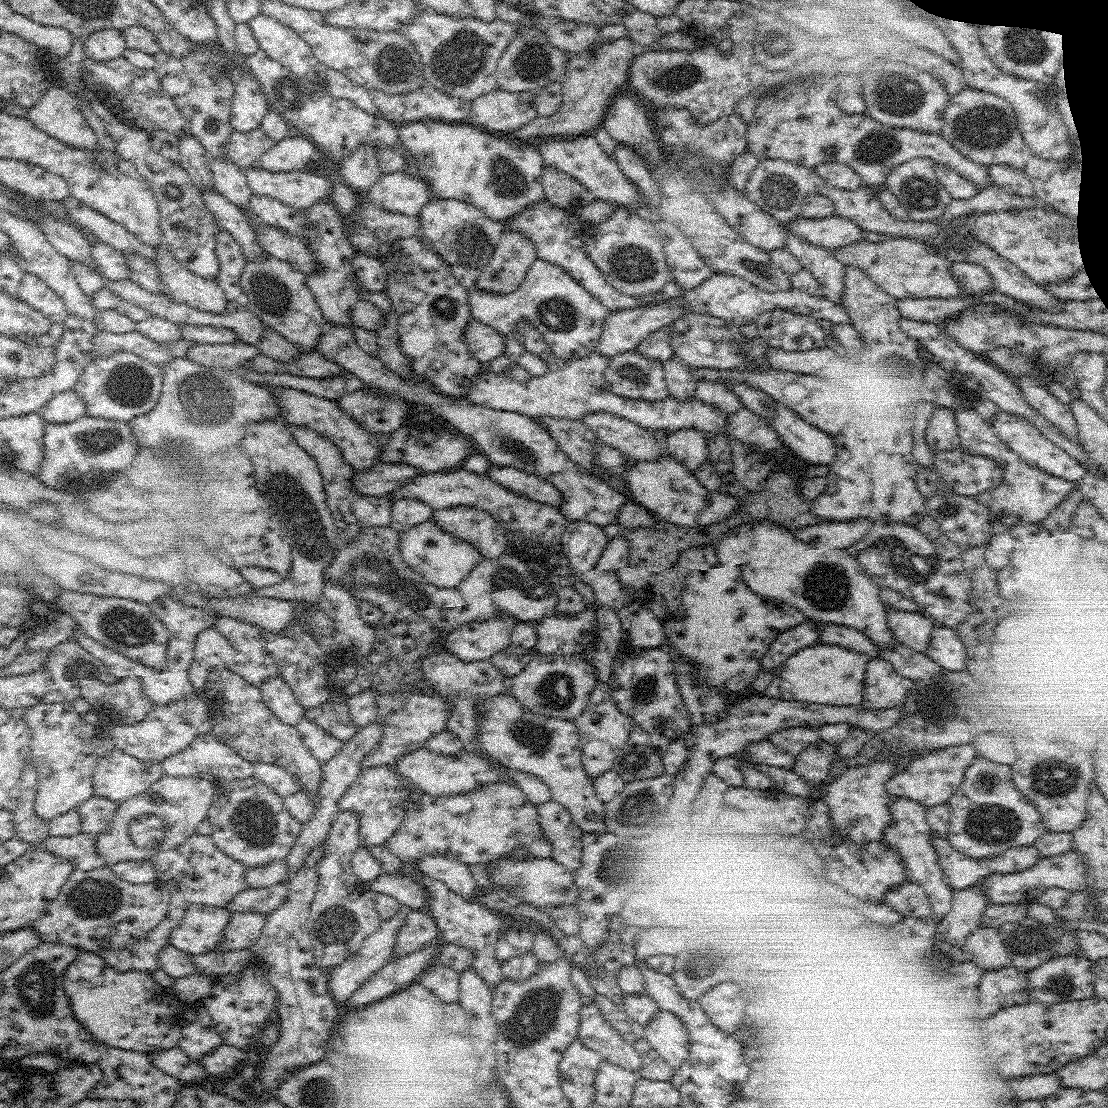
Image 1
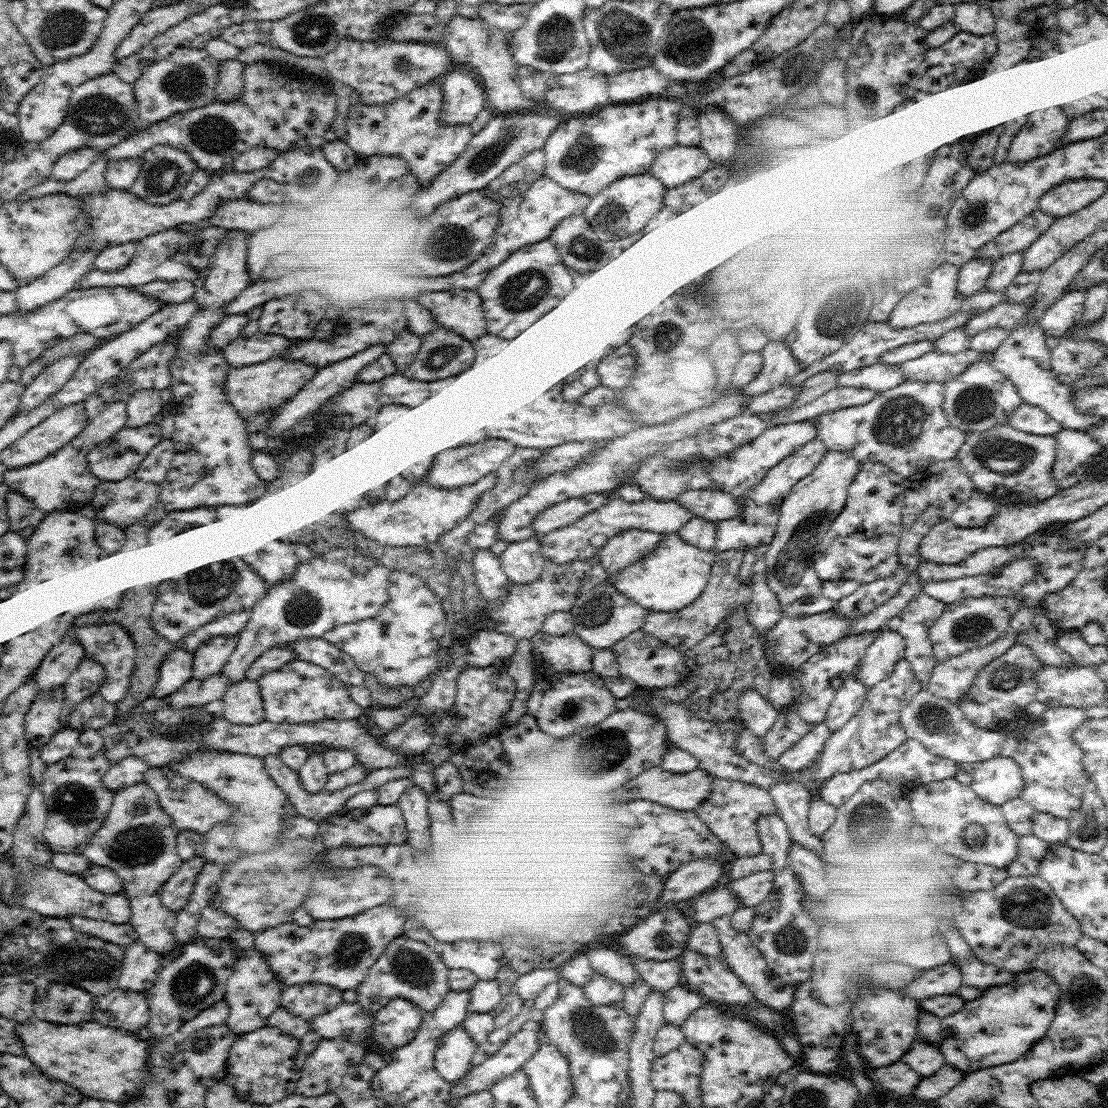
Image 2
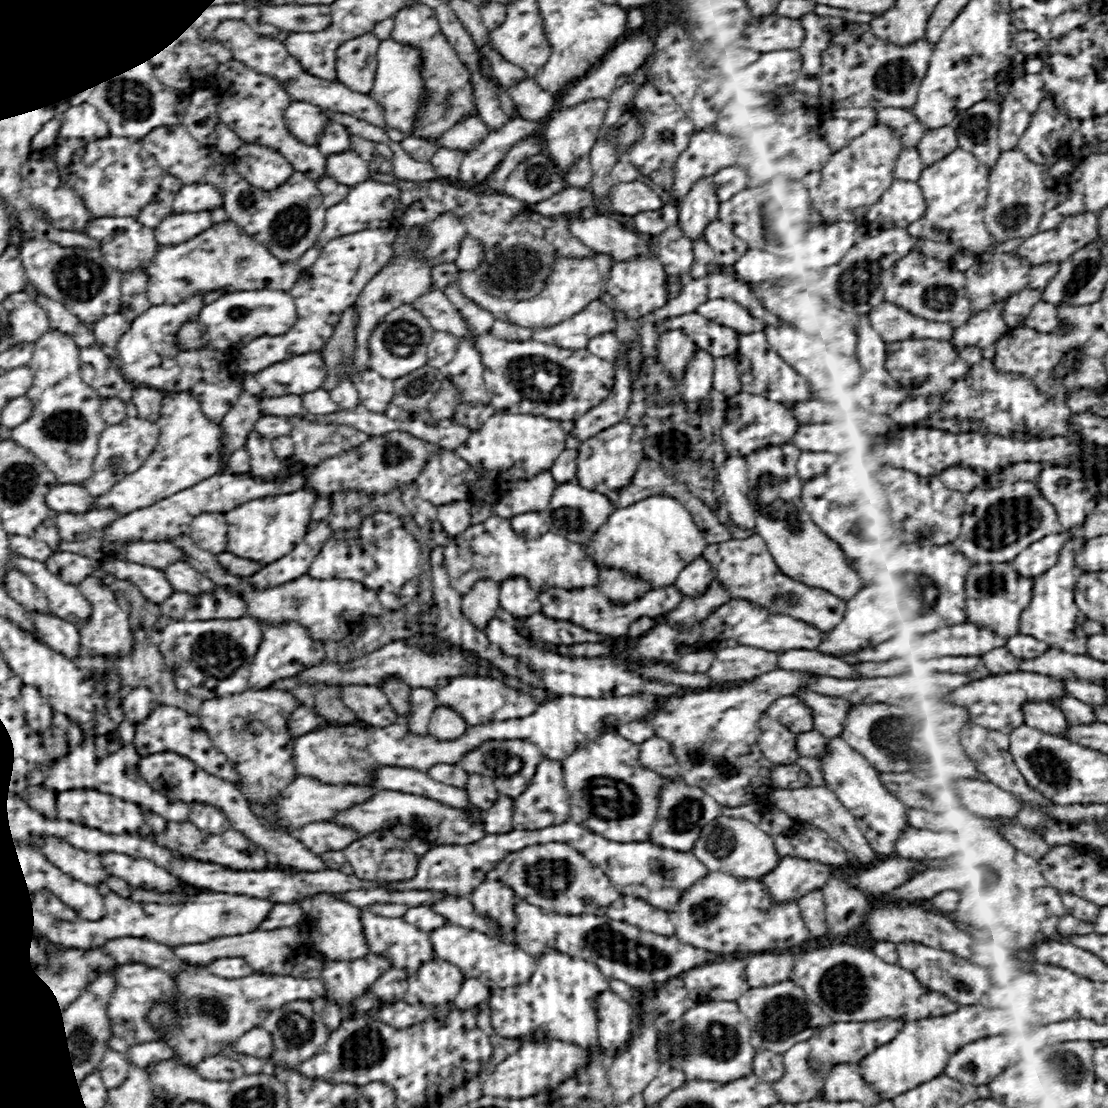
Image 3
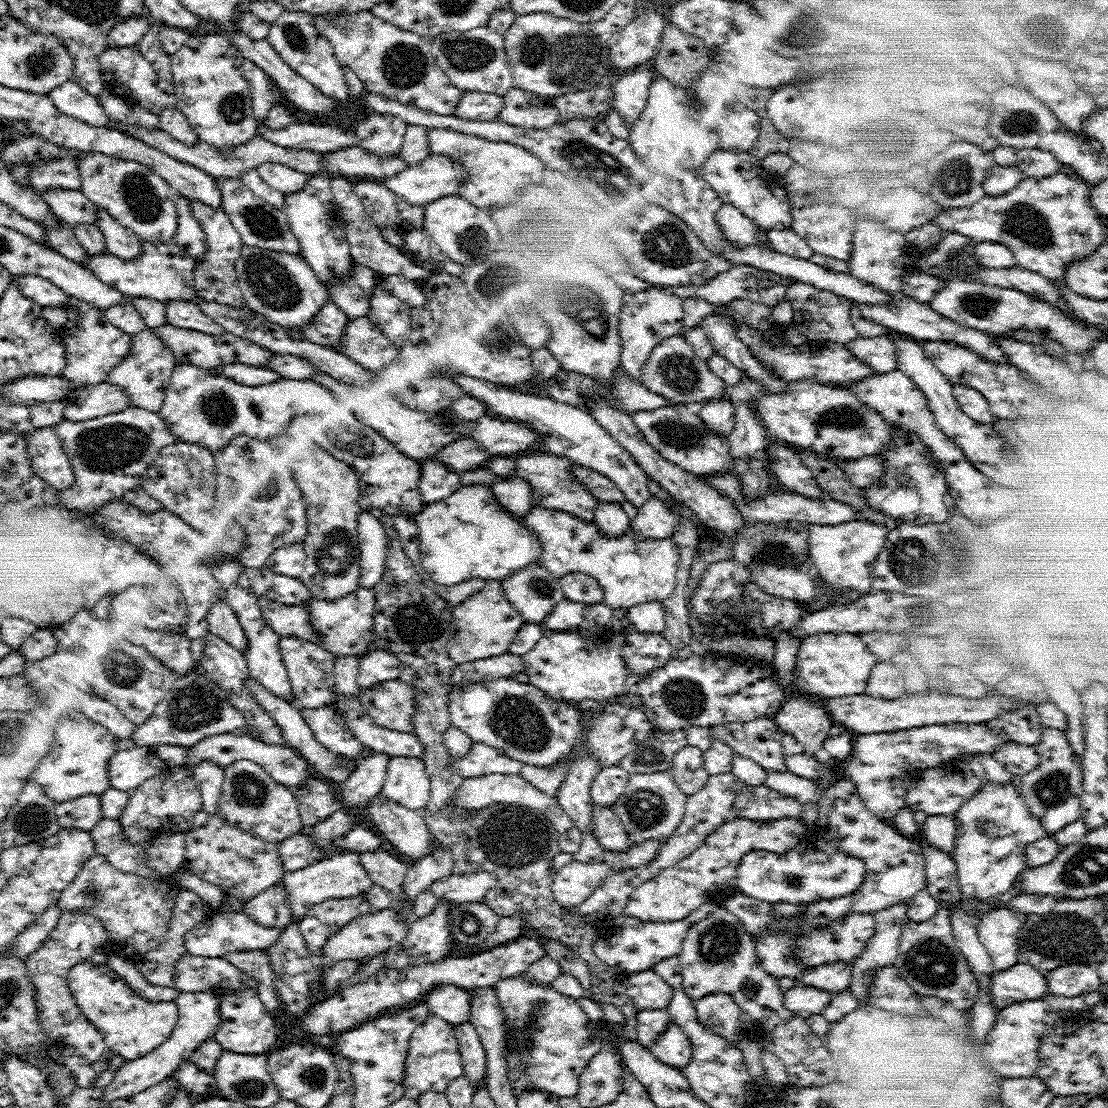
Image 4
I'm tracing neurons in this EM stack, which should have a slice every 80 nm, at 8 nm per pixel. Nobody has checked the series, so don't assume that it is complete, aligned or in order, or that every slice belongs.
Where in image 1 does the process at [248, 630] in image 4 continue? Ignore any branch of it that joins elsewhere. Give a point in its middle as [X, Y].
[277, 695]

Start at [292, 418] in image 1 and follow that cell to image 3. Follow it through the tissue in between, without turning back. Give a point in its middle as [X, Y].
[737, 622]

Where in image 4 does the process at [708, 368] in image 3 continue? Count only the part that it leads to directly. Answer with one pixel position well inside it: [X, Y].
[379, 666]

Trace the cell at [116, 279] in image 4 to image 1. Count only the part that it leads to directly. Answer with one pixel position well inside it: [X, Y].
[180, 286]

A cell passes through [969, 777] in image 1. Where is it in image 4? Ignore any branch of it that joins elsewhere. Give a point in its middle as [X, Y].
[992, 830]

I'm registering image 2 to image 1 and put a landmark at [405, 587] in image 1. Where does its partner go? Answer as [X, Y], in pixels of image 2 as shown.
[702, 609]

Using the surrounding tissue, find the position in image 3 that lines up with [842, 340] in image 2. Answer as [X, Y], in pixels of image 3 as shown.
[892, 708]

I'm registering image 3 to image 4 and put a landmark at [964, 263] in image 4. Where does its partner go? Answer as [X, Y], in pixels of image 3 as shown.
[258, 954]

